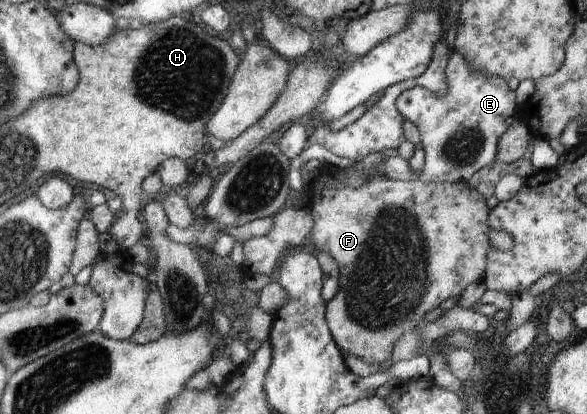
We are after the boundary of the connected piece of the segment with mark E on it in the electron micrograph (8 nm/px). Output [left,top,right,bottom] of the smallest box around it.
[378,52,519,183]

